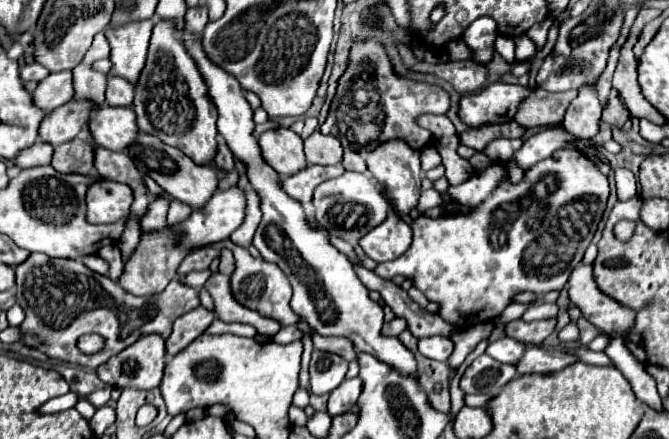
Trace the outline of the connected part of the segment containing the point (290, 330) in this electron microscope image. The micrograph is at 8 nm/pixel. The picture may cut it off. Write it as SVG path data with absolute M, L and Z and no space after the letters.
M281 327L279 333L273 335L273 341L279 343L279 345L283 345L283 343L291 343L291 341L295 341L295 339L301 339L301 335L303 335L303 333L301 333L297 327Z

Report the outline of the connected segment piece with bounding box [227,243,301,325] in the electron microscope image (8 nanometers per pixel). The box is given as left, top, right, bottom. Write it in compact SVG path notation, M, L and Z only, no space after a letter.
M231 243L227 247L231 247L233 257L235 257L235 273L231 275L231 287L233 287L235 299L245 307L259 311L263 317L271 317L271 319L279 321L281 325L297 325L301 321L301 317L289 305L291 285L289 285L287 277L283 275L283 271L275 263L269 263L261 257L257 257L257 259L251 257L251 253L243 247L231 245Z

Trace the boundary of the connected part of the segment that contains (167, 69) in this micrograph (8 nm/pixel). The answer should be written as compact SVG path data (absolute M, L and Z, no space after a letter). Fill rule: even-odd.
M171 19L155 21L147 63L135 87L133 111L137 113L137 127L141 133L151 133L165 145L181 149L197 165L209 165L215 159L219 145L217 109L197 63L187 53L183 41L177 39L177 27Z

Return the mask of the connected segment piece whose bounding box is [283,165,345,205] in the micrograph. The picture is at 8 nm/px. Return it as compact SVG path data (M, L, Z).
M309 165L303 171L295 173L293 177L285 177L283 179L283 187L287 189L287 193L291 193L293 199L297 199L303 205L311 203L313 191L319 183L339 177L345 169L341 165L335 167L321 167L321 165Z

